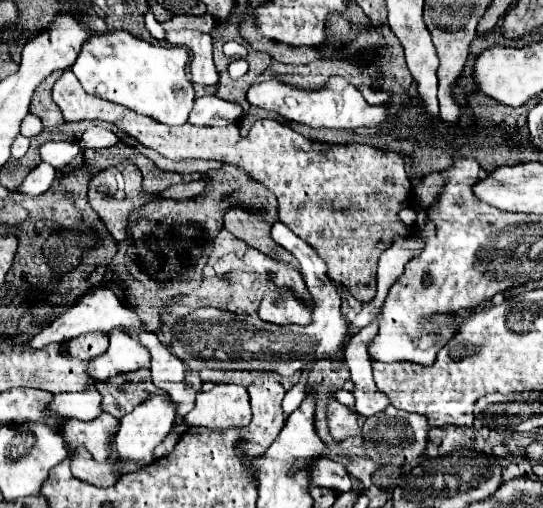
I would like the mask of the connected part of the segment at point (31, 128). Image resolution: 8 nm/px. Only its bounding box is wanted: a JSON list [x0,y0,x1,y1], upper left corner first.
[20,113,43,138]

